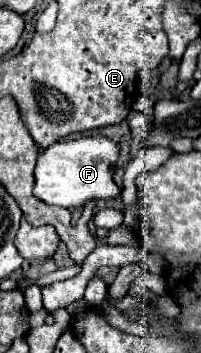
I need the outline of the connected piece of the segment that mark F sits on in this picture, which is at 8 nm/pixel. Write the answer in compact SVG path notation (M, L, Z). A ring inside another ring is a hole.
M90 136L78 140L64 140L48 146L36 164L34 196L46 204L62 208L86 206L90 200L114 198L120 188L114 184L114 168L120 156L120 146L104 136Z

